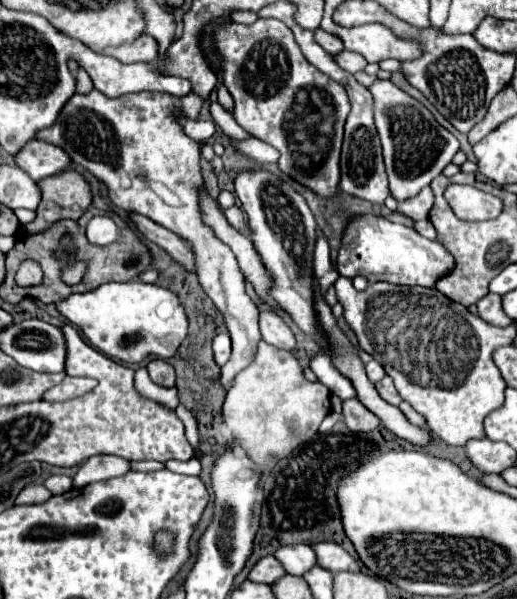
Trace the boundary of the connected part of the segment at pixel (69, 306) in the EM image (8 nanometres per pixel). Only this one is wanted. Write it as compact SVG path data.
M139 280L109 282L89 292L71 294L57 304L57 310L83 332L93 348L123 364L139 364L149 356L167 360L187 336L187 316L177 296L161 286Z

